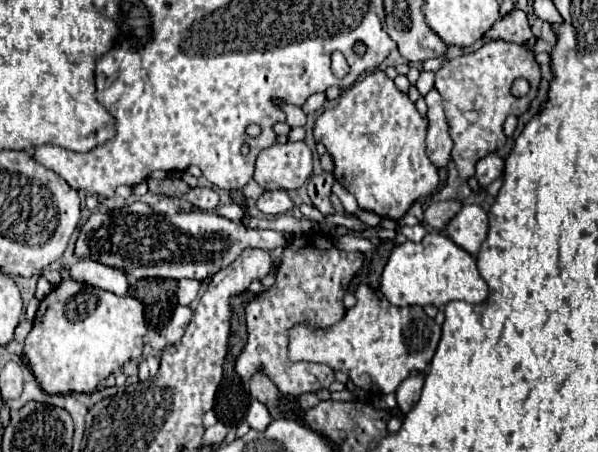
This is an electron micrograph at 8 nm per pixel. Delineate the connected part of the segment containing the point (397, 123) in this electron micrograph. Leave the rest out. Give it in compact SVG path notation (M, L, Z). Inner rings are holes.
M373 71L363 79L355 81L349 89L345 89L339 97L335 109L323 111L313 127L313 137L317 143L323 143L327 153L333 157L335 179L357 199L363 211L373 211L387 219L399 221L415 199L423 195L431 195L439 185L439 171L427 159L425 153L425 135L427 135L427 119L421 117L415 103L407 93L399 91L385 75L385 71Z

